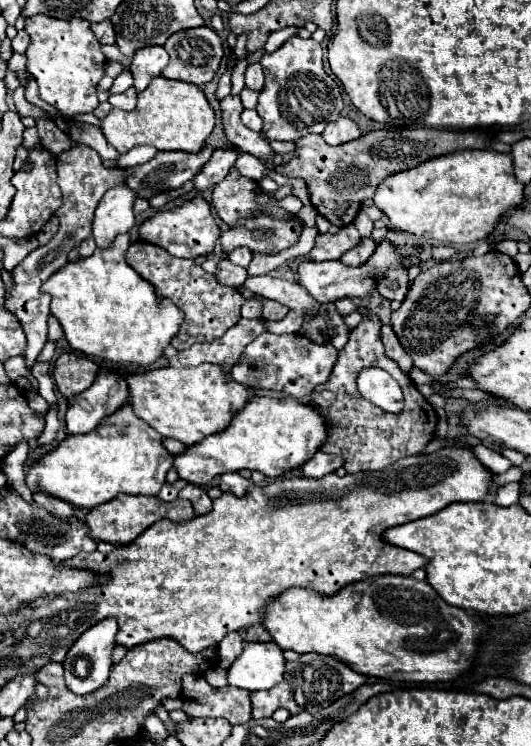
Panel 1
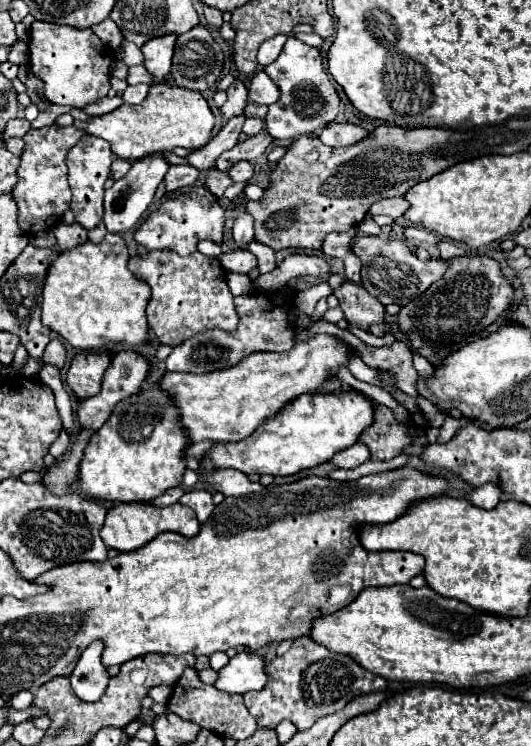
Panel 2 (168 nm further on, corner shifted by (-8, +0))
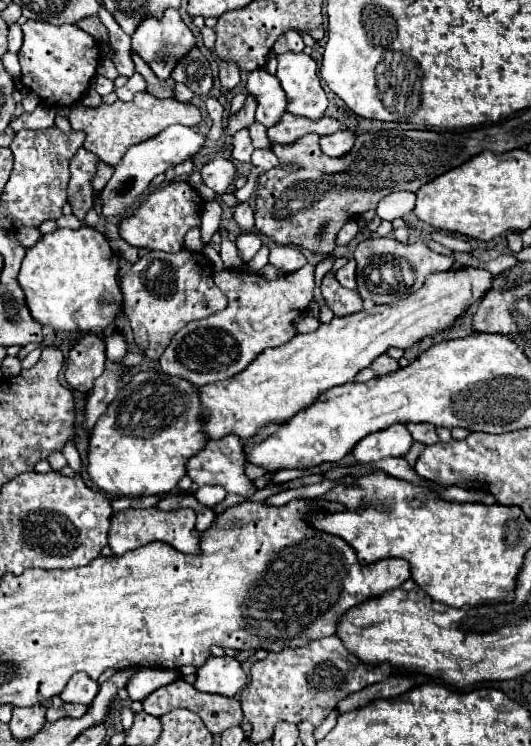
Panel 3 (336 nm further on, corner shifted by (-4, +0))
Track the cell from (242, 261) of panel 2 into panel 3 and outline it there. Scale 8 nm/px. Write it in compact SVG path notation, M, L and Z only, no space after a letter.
M247 232L247 234L239 234L237 240L235 240L235 246L237 246L237 252L239 252L239 258L243 262L249 262L255 252L261 248L261 236L255 234L255 232Z

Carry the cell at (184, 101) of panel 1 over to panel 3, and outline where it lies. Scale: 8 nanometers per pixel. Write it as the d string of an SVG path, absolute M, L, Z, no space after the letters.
M137 92L131 102L121 102L115 100L113 104L99 104L95 108L83 106L83 104L73 104L69 122L73 130L85 132L85 144L83 148L99 156L101 162L109 166L117 166L123 154L133 146L143 140L149 140L163 132L171 124L183 124L183 126L197 126L201 122L201 112L193 104L183 104L173 98L159 100L151 96L149 92Z

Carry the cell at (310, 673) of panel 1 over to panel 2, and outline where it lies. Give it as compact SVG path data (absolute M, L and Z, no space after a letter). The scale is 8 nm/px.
M309 636L295 640L291 650L273 658L265 670L271 676L267 688L245 694L245 706L257 720L259 728L275 728L287 718L297 726L297 730L307 730L319 718L339 712L355 696L381 692L387 686L385 678L367 672L349 656L329 652L325 646L315 644Z

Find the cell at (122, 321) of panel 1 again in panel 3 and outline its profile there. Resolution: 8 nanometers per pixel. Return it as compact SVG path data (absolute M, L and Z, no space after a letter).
M81 226L79 230L59 228L51 234L43 234L35 246L27 248L17 280L25 292L27 308L39 324L49 324L57 332L87 334L105 330L105 326L111 326L117 318L117 310L123 304L123 294L117 282L117 270L119 270L119 258L115 256L107 238L99 230L91 226Z

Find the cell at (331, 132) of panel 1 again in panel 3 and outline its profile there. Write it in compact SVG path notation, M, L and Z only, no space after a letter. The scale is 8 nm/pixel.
M341 130L331 136L321 136L321 150L331 158L345 156L355 142L355 134L351 130Z

